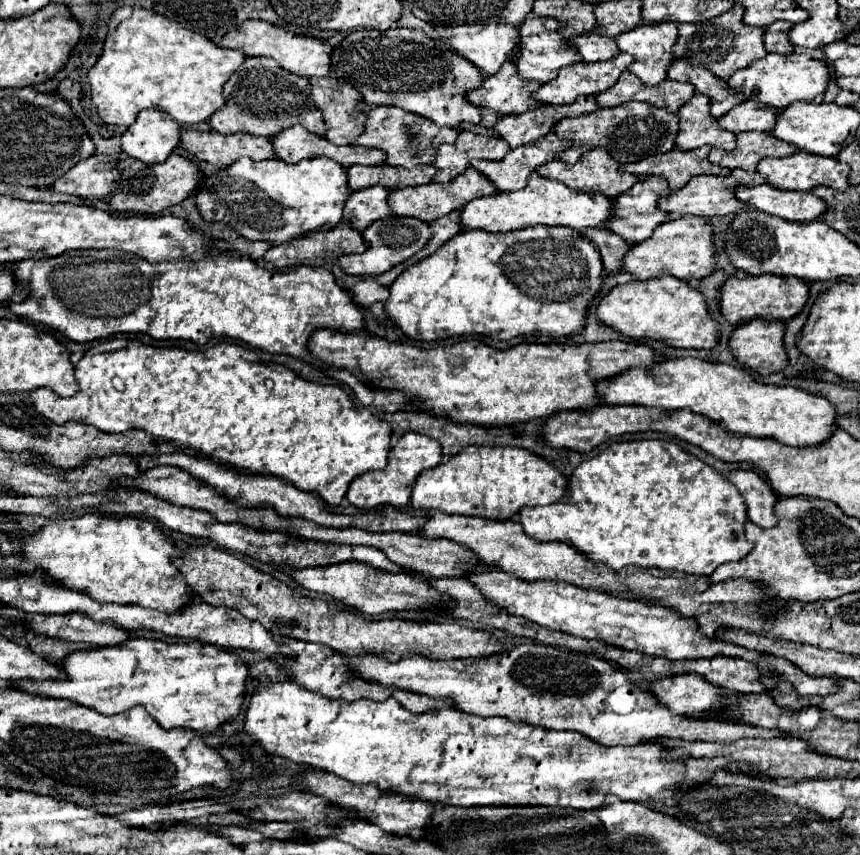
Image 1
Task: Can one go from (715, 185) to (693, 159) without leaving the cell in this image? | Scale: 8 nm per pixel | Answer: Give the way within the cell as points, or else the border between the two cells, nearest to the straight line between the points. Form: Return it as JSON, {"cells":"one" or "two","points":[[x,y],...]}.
{"cells":"two","points":[[671,191],[684,187],[689,182],[689,179],[693,178],[694,176],[725,176],[731,174],[731,169]]}

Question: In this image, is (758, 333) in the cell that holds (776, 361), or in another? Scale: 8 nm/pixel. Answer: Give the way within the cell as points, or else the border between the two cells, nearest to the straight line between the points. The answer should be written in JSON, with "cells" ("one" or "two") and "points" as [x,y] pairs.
{"cells":"one","points":[[755,338]]}

